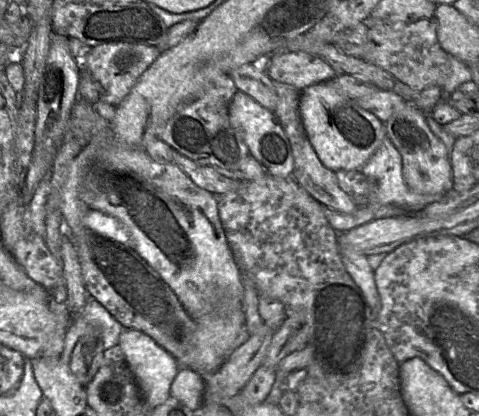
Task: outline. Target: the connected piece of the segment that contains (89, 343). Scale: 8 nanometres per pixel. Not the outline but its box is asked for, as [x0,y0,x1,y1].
[70,325,104,387]

